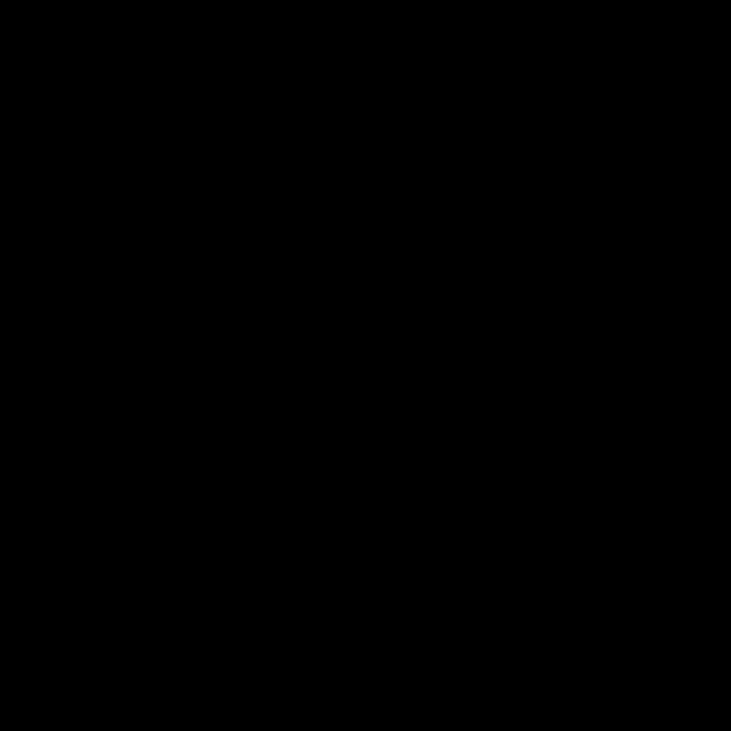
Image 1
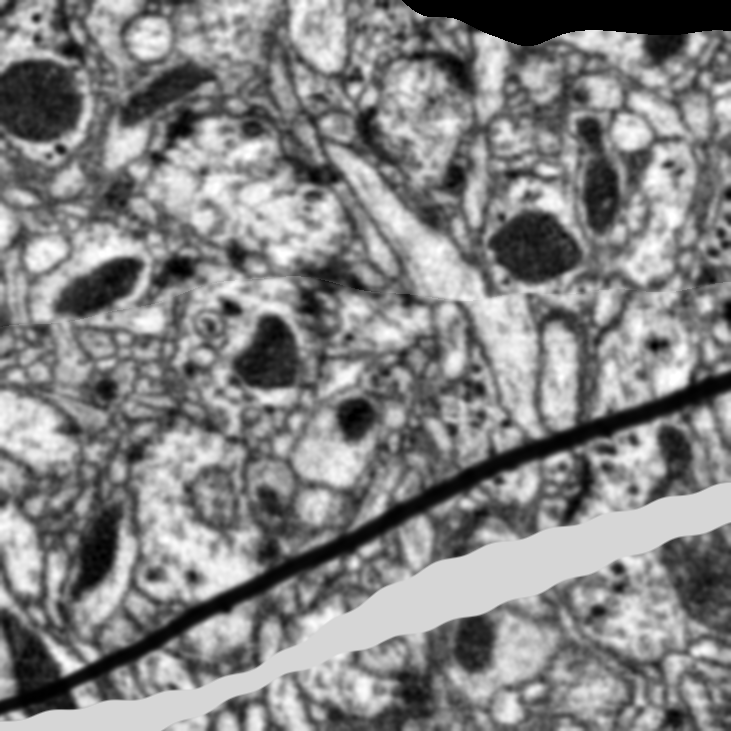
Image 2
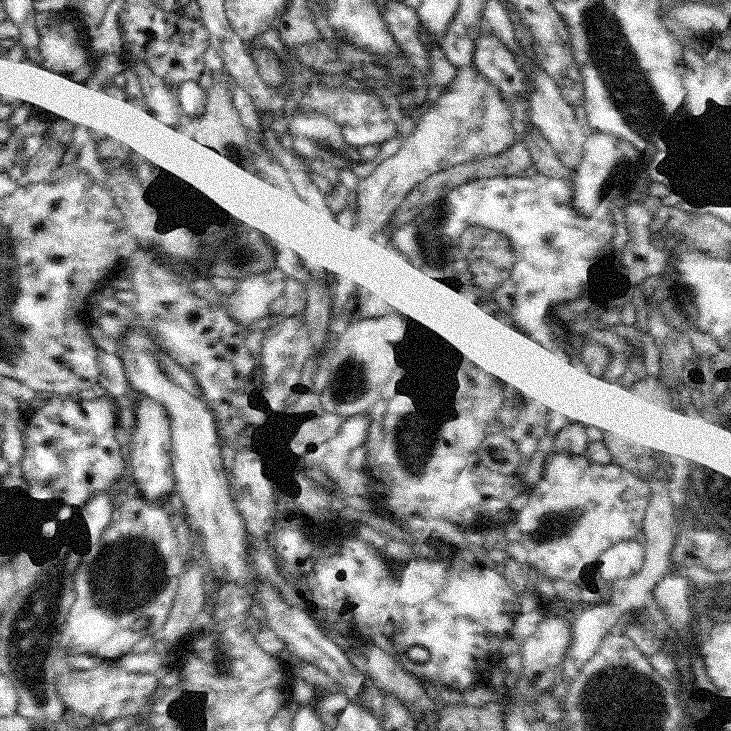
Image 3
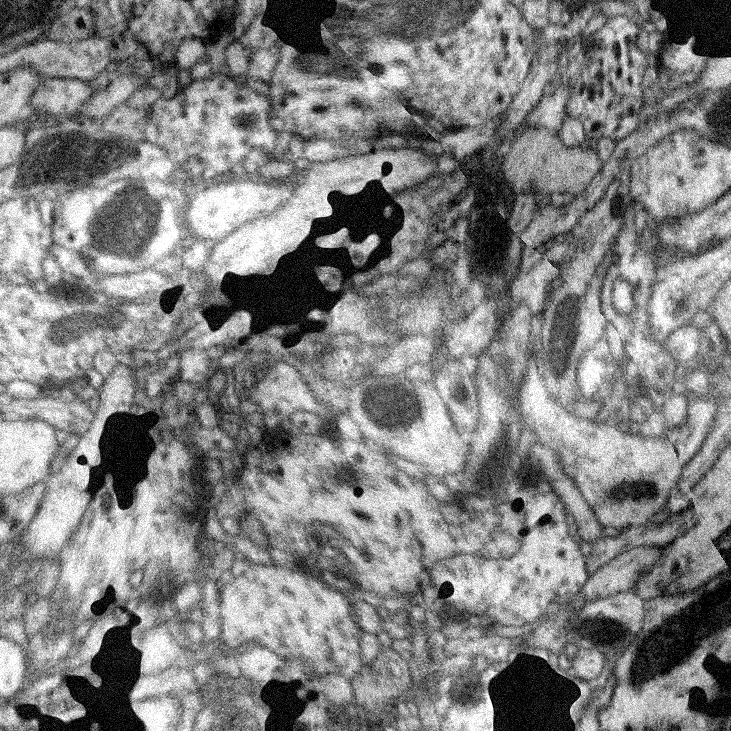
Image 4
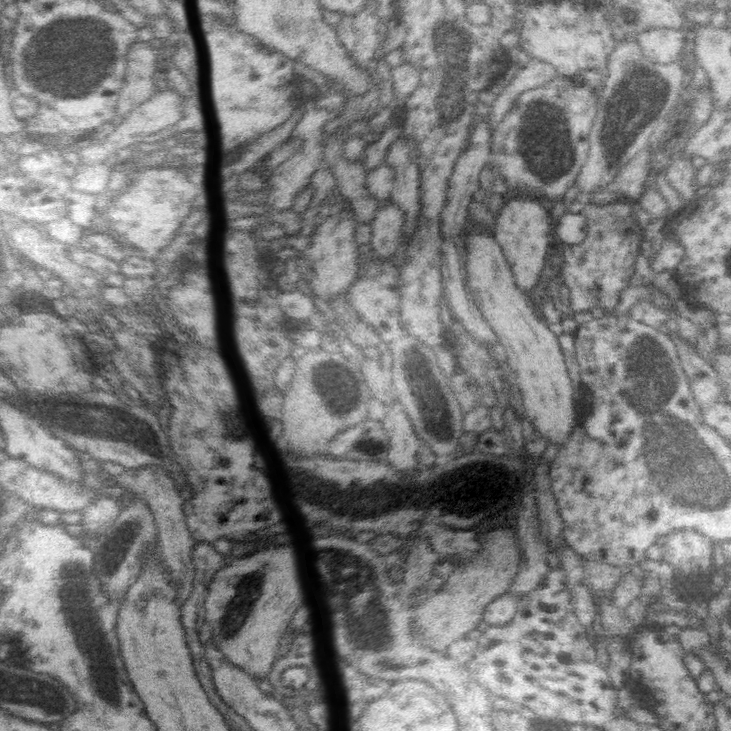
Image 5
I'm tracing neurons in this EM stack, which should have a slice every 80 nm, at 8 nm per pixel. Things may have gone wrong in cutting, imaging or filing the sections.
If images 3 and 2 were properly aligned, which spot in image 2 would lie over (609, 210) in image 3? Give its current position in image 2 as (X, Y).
(119, 514)

